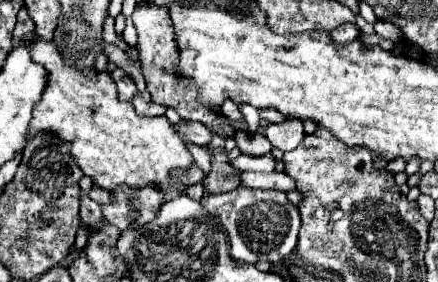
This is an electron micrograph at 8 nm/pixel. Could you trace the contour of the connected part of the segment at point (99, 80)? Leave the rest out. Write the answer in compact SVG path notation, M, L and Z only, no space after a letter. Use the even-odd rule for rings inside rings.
M36 37L30 45L34 61L44 63L50 69L50 81L42 101L34 107L34 121L30 133L48 129L72 143L72 155L80 169L94 179L96 185L108 191L116 191L126 185L134 191L154 185L162 191L170 187L170 171L188 169L194 165L192 153L184 147L180 137L172 131L166 115L160 117L140 117L132 105L120 103L116 93L116 83L108 73L98 73L96 69L72 69L66 67L58 49L52 41Z

